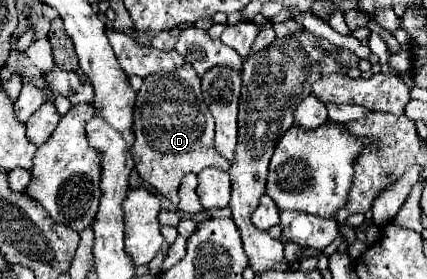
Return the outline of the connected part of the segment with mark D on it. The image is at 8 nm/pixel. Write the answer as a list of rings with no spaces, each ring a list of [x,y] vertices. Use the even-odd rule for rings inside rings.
[[[189,63],[181,65],[177,71],[171,71],[171,73],[161,71],[143,79],[143,87],[137,93],[137,101],[133,107],[133,129],[135,129],[135,143],[131,153],[139,175],[171,201],[177,199],[177,189],[181,185],[181,179],[187,173],[199,173],[207,167],[229,171],[231,167],[231,163],[223,155],[219,155],[213,145],[213,117],[201,95],[201,79]]]

